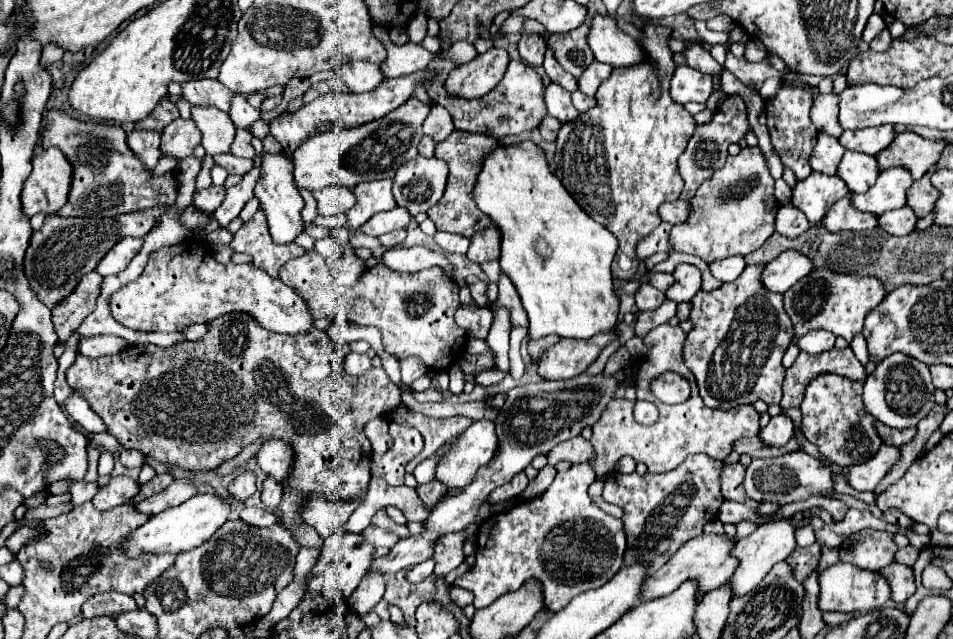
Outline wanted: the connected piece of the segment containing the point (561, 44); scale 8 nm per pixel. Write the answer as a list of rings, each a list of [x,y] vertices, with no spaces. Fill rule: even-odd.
[[[582,24],[576,30],[570,30],[566,34],[552,34],[548,38],[548,46],[554,52],[554,58],[574,78],[580,78],[584,70],[594,62],[594,54],[586,42],[586,36],[588,26]]]

